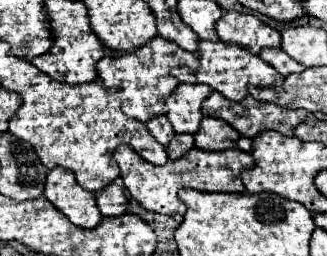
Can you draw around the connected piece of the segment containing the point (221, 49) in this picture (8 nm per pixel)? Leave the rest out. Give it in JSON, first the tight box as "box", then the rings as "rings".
{"box":[197,41,283,101],"rings":[[[201,41],[199,43],[199,71],[197,83],[209,85],[213,91],[219,91],[229,101],[243,101],[247,97],[247,85],[255,87],[275,87],[283,83],[283,75],[265,63],[261,57],[251,55],[239,45],[227,45],[223,41]]]}

